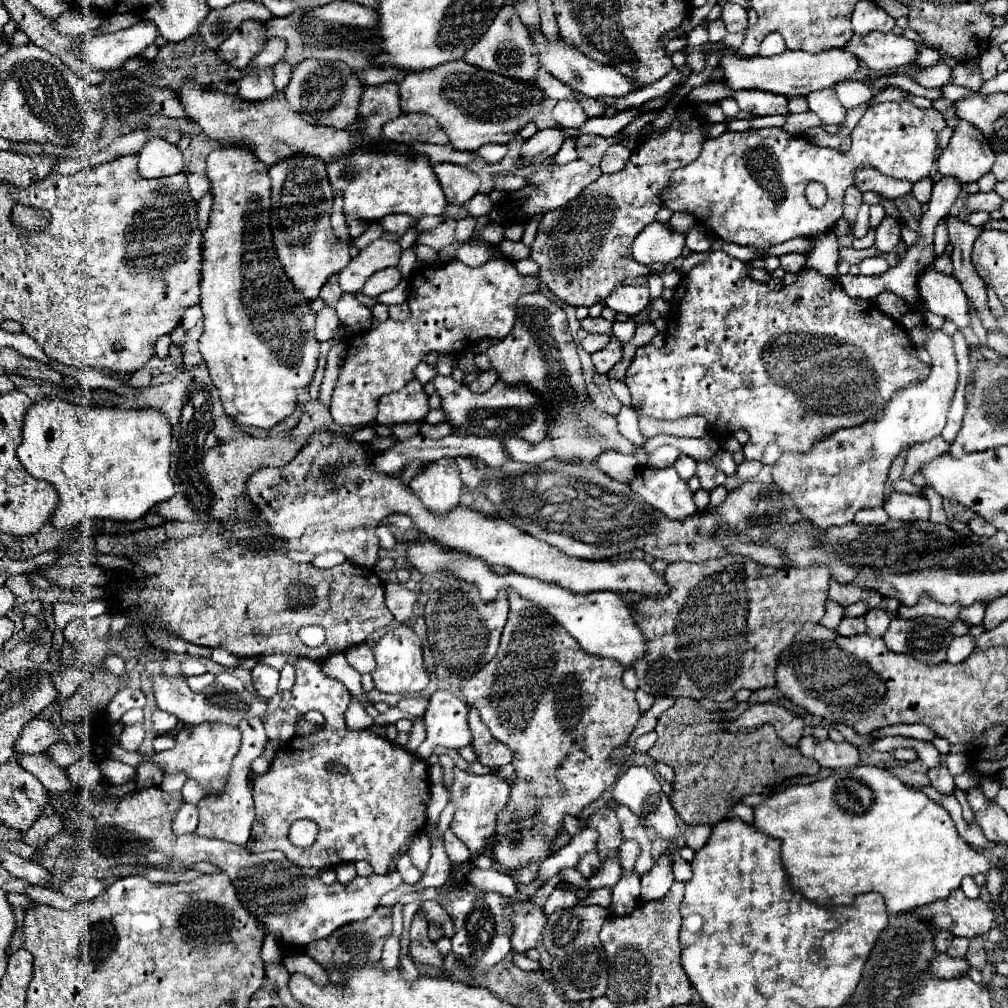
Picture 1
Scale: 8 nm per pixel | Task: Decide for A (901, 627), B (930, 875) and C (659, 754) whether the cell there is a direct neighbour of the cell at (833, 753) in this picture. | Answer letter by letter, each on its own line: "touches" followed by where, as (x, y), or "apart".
A: apart
B: touches (846, 768)
C: touches (808, 757)

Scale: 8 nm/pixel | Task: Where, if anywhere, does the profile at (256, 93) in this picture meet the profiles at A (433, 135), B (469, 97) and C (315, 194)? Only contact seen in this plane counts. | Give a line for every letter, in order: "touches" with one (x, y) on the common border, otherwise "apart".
A: apart
B: apart
C: apart

